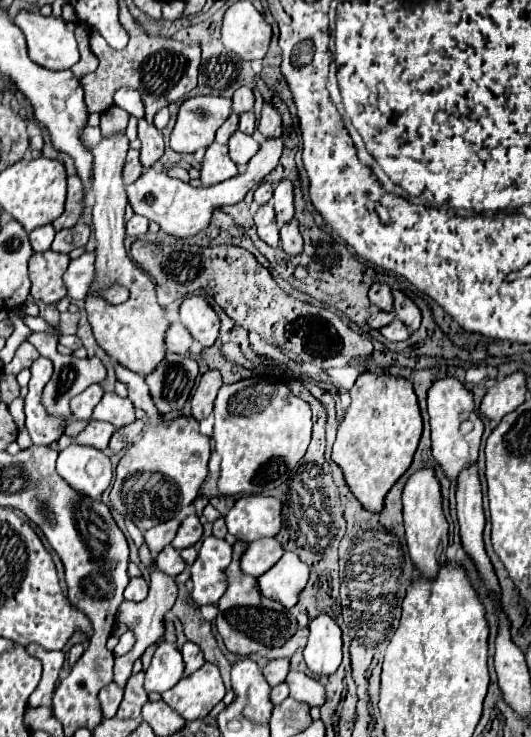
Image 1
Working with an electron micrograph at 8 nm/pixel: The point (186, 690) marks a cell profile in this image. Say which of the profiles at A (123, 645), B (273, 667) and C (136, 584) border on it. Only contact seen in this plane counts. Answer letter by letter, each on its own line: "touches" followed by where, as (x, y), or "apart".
A: apart
B: apart
C: apart

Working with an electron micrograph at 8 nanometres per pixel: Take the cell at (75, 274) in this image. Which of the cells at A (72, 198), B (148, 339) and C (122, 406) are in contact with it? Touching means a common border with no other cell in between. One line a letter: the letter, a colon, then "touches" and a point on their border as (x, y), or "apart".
A: apart
B: touches (94, 275)
C: apart

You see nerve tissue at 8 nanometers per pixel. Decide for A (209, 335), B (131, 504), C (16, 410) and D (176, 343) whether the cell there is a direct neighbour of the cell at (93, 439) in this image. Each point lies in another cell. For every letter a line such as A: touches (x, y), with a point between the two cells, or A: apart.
A: apart
B: apart
C: apart
D: apart

